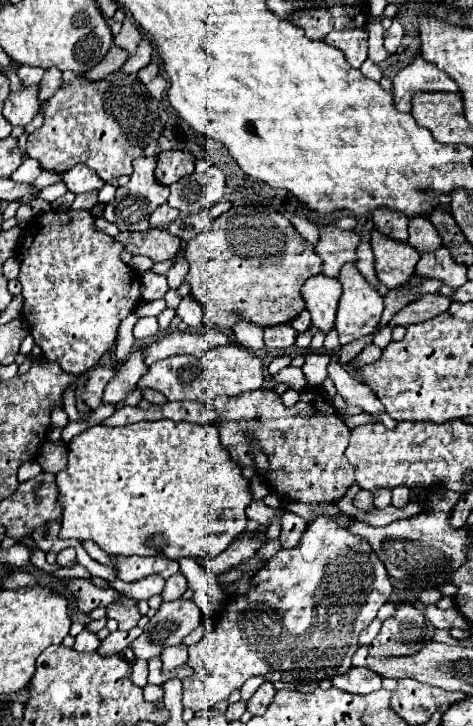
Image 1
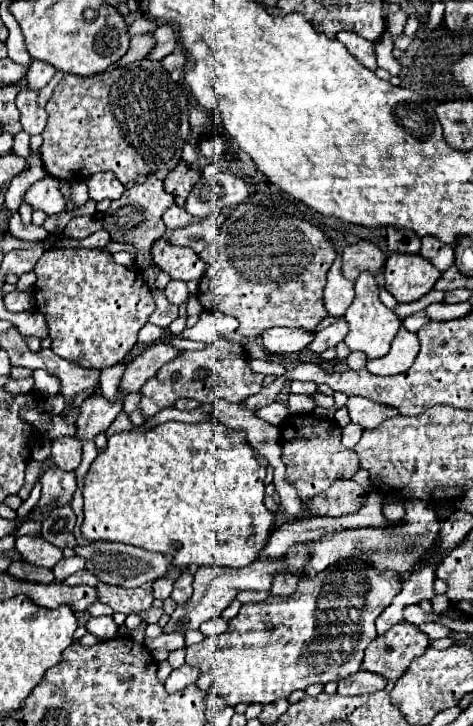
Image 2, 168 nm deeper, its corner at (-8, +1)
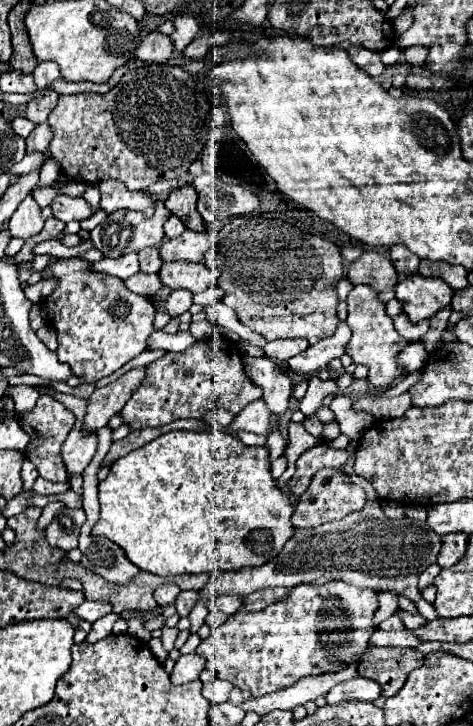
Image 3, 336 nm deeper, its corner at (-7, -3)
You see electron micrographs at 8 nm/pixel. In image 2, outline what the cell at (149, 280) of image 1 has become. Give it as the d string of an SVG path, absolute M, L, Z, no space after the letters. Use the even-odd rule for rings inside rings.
M170 280L168 286L164 288L164 294L166 294L166 298L168 298L172 304L180 304L180 302L184 302L184 300L188 298L188 288L186 288L186 284L180 282L180 280Z

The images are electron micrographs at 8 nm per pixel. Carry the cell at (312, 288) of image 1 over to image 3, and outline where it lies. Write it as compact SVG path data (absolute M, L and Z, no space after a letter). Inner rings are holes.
M341 322L333 336L323 338L317 344L309 346L305 352L293 356L287 362L289 370L295 374L309 374L309 372L319 372L319 370L327 368L327 364L333 358L339 358L345 352L349 338L351 338L351 330L345 322Z

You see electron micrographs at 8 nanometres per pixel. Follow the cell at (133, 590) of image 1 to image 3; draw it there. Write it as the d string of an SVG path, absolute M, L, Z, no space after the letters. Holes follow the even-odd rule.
M163 584L163 586L159 586L157 590L155 590L155 600L157 600L157 604L161 604L161 606L165 606L165 604L173 604L175 602L175 598L179 596L179 586L175 586L175 584Z

